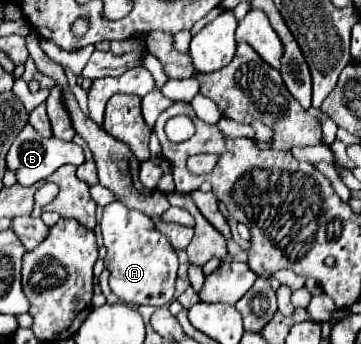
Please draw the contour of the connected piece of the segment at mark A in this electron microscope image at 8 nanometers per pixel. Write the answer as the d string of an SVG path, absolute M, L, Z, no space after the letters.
M120 203L104 205L100 222L103 245L108 249L104 265L110 271L112 293L132 305L154 305L168 303L174 295L178 257L168 239L156 231L150 217L140 211L132 211Z

